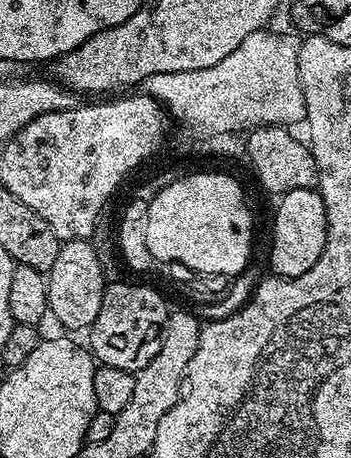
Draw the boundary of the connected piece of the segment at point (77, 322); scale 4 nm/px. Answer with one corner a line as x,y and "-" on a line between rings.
88,240
64,242
55,259
55,267
47,274
49,313
65,329
88,330
95,323
95,315
99,315
99,306
103,303
107,284
105,269
101,266
100,255
89,244

